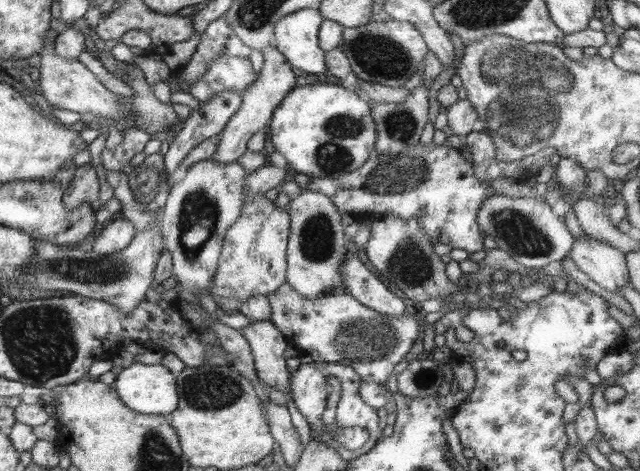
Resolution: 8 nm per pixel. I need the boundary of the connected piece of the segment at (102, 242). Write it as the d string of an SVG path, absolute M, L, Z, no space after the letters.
M115 216L111 218L111 223L96 237L93 250L98 254L118 252L128 247L135 234L136 228L128 218Z

